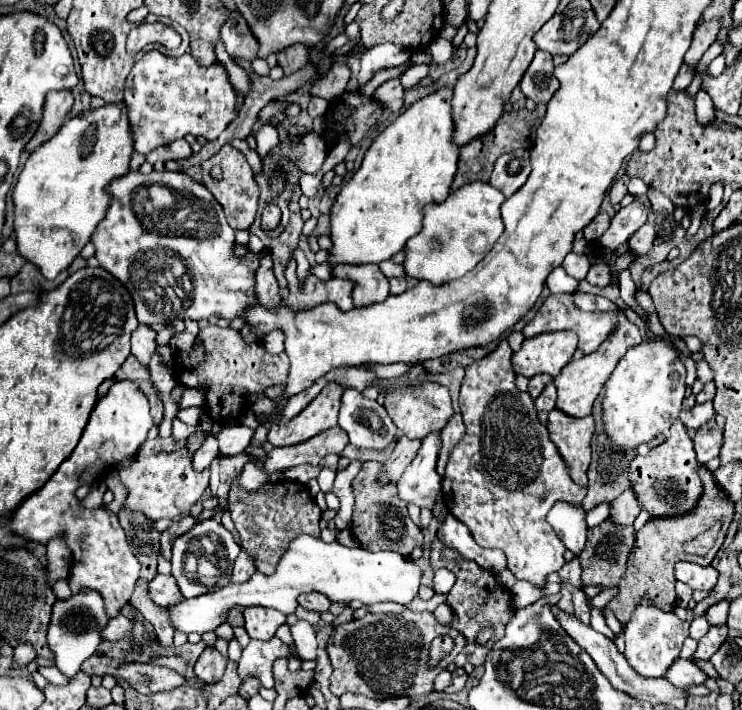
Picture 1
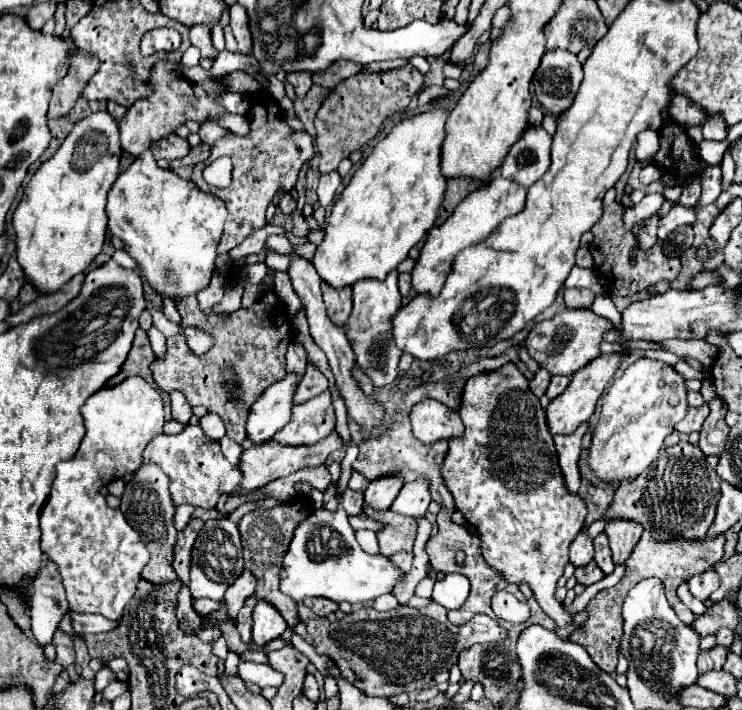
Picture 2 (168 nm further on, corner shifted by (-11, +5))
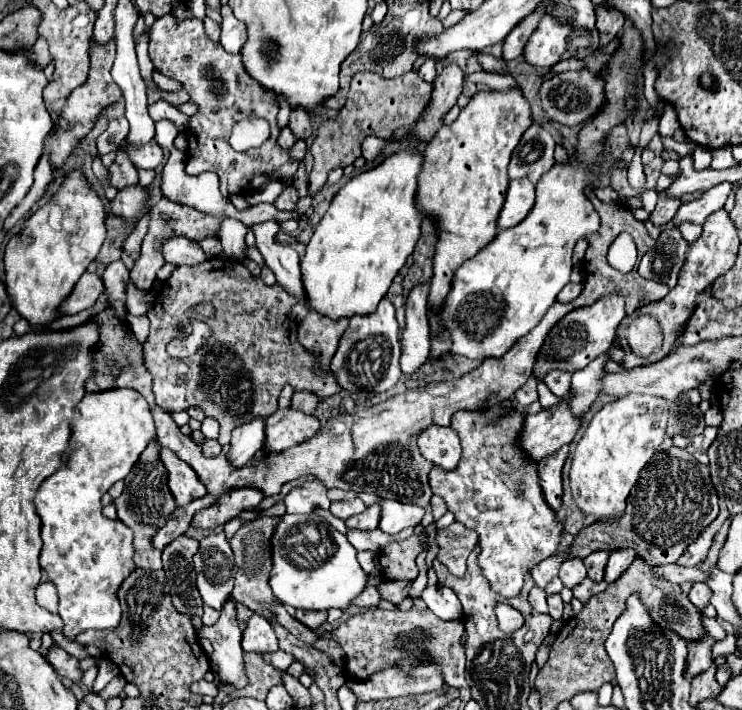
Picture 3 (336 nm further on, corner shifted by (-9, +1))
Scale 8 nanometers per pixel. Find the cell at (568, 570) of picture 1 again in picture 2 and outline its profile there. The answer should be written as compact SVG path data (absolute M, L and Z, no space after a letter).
M590 562L590 564L586 564L586 566L576 568L574 576L576 576L576 580L578 580L578 582L582 582L582 584L590 586L590 584L594 584L594 582L602 580L602 578L604 578L604 572L602 572L600 568L596 568L596 562Z

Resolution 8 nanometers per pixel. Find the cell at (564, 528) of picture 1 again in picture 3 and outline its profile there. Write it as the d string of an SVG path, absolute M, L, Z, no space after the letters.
M566 560L566 562L562 562L558 576L560 576L564 588L572 590L586 578L586 568L584 568L582 560Z

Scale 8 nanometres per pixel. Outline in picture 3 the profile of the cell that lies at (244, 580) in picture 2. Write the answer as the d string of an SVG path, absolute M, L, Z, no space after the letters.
M230 600L218 618L214 626L202 626L198 632L198 638L210 640L214 652L210 656L212 660L212 672L218 674L218 682L234 688L244 688L248 684L244 662L242 662L242 632L236 622L236 602Z

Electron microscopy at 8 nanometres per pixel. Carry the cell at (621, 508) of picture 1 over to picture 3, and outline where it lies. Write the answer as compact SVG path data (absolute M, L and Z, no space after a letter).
M624 548L624 550L618 550L618 552L610 552L610 560L608 560L608 566L606 566L606 574L604 574L604 582L616 582L632 564L634 560L634 550L632 548Z

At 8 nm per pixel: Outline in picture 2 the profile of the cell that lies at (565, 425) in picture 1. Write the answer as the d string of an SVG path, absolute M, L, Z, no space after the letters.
M588 422L580 424L580 428L572 434L556 434L556 450L560 456L560 468L564 472L564 480L568 480L568 486L572 488L572 492L578 492L578 488L582 486L582 476L580 476L580 468L578 468L578 460L580 460L580 452L582 452L582 436L588 432Z

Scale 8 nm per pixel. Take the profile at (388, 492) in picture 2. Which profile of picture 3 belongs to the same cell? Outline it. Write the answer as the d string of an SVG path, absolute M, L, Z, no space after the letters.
M370 506L360 516L348 518L346 528L348 530L374 530L378 526L378 512L380 512L380 506Z

